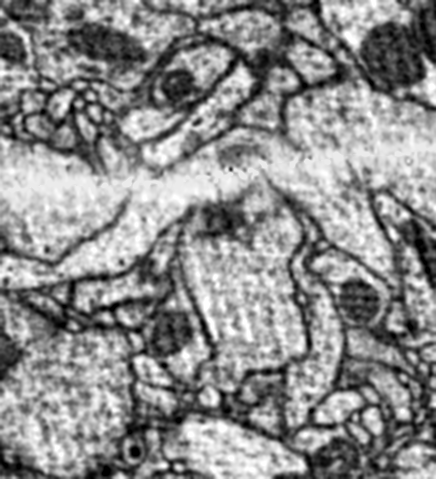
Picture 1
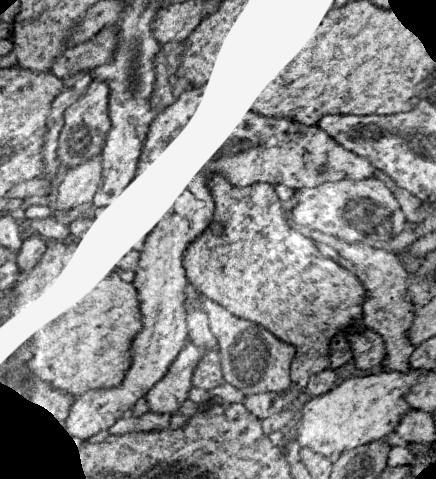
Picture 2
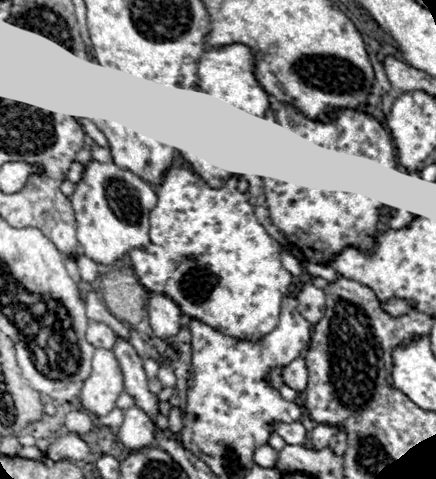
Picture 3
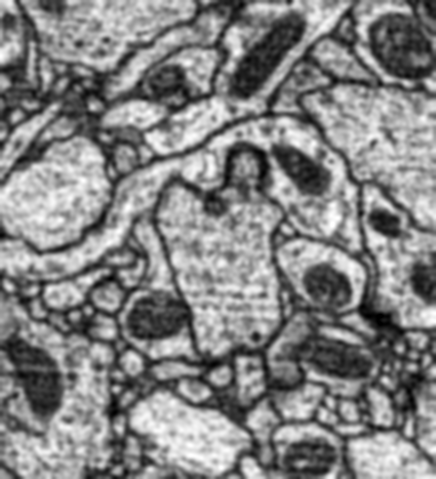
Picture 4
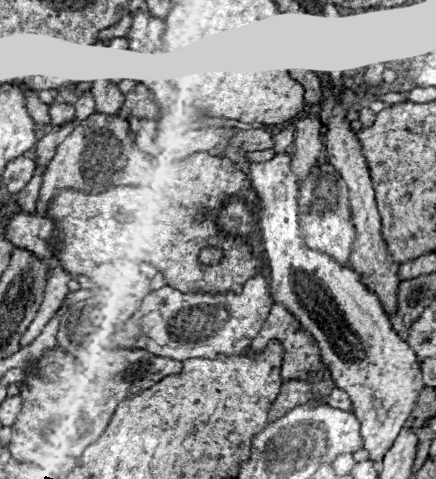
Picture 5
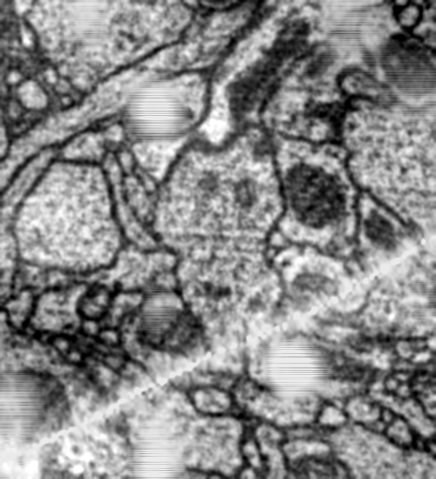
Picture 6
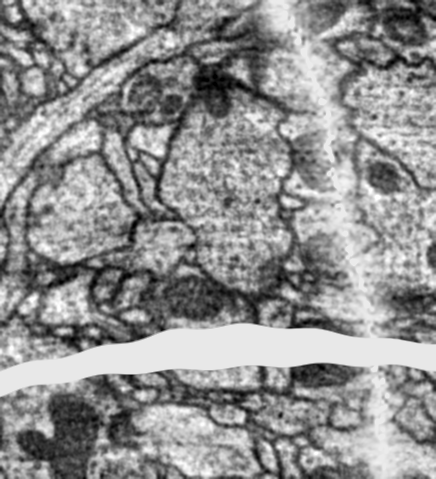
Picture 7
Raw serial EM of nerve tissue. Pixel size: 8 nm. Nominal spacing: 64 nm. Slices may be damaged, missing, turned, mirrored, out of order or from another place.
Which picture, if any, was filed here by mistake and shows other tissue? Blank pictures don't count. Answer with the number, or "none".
3

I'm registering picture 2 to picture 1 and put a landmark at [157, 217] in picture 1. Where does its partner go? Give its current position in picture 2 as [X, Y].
[172, 289]

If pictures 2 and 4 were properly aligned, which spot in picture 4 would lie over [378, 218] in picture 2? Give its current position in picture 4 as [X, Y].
[341, 296]

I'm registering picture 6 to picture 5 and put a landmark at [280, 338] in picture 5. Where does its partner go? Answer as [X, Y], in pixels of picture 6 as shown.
[297, 111]

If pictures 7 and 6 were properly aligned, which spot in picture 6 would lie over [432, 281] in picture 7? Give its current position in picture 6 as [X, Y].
[431, 326]

